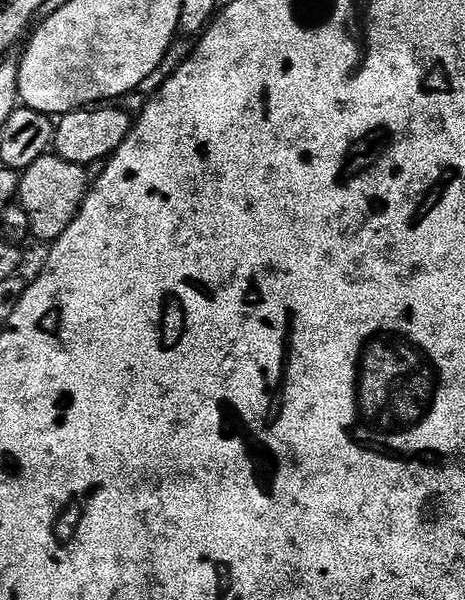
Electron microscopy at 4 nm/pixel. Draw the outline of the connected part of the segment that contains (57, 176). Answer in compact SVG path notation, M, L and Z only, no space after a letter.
M47 153L21 172L16 201L28 219L31 236L51 243L61 237L80 209L90 188L90 176L83 165L66 163L55 154Z

